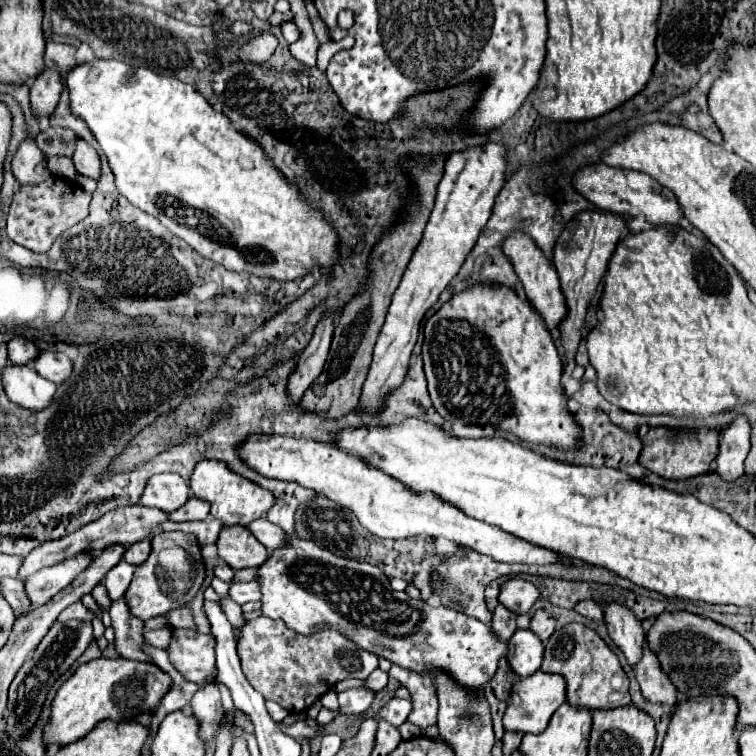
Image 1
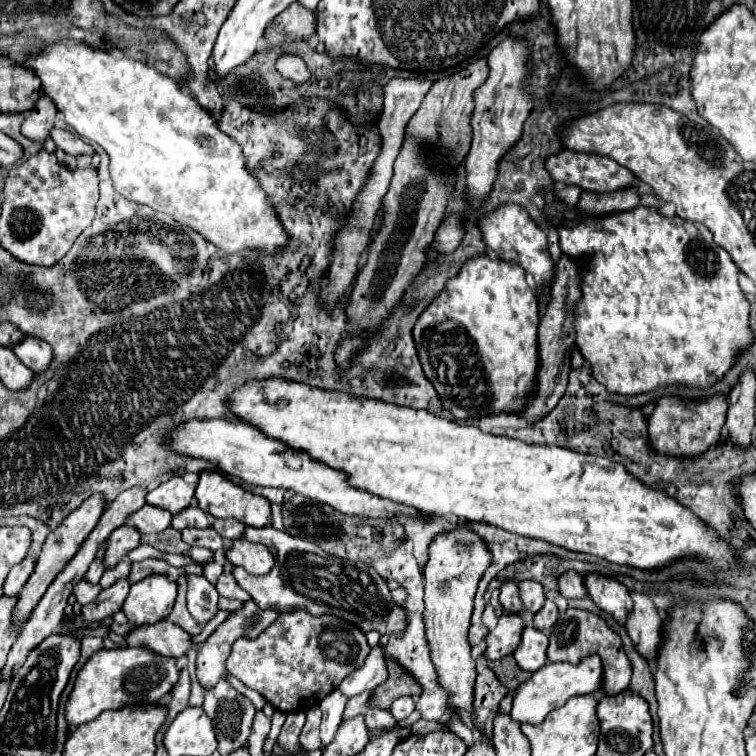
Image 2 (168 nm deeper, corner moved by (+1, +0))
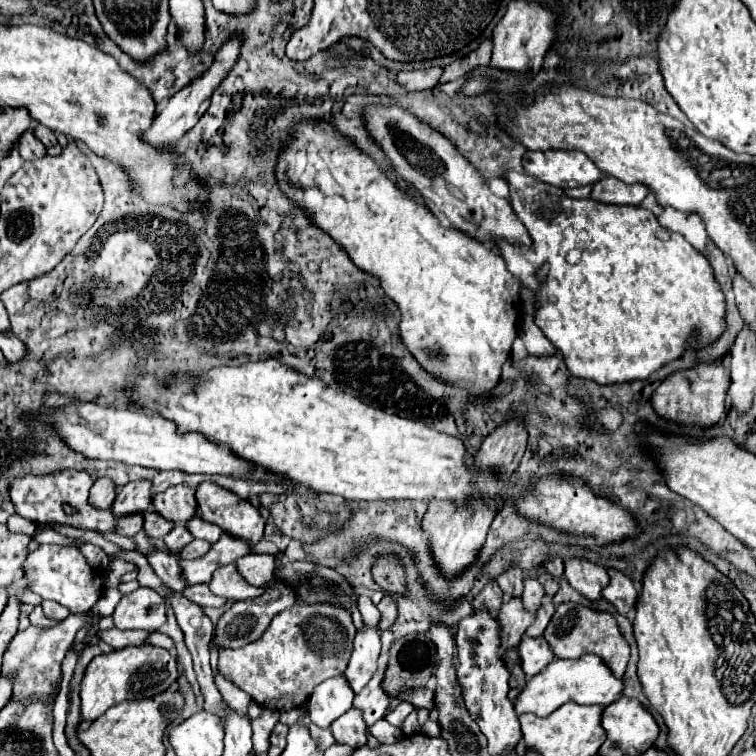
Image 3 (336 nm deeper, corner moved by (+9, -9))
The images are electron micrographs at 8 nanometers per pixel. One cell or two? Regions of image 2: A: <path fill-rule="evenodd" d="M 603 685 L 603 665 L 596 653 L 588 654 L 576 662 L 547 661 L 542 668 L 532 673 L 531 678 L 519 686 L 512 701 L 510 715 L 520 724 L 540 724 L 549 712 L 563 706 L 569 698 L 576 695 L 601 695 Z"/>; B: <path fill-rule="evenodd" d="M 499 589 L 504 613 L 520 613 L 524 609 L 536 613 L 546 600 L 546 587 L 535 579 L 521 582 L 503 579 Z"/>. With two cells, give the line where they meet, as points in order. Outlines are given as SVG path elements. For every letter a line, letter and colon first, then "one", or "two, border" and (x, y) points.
A: one
B: two, border (518, 582), (519, 596), (523, 609)

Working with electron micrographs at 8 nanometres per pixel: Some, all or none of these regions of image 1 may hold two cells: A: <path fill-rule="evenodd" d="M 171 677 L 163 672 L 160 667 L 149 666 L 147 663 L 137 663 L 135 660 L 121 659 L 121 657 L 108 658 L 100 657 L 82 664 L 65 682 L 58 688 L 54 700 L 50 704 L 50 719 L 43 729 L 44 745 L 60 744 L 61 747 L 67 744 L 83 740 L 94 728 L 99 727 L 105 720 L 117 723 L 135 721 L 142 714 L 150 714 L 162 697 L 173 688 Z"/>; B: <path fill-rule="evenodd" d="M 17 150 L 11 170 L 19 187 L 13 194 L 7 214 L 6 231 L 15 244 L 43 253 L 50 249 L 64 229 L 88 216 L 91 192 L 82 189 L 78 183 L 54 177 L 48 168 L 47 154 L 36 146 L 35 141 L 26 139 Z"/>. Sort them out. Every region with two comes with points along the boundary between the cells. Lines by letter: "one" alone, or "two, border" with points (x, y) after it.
A: one
B: two, border (53, 175), (42, 183), (19, 185)

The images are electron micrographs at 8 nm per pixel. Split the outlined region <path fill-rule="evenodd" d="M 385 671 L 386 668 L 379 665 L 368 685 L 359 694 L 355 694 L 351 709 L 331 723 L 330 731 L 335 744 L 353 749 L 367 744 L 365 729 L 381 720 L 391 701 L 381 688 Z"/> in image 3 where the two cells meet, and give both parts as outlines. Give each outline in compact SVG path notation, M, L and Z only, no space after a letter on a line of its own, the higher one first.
M379 665L378 671L375 672L368 685L359 694L355 694L355 698L353 698L353 708L361 711L365 724L368 727L380 721L383 715L387 713L387 709L389 709L391 698L381 688L385 671L386 668L383 669Z
M351 706L351 709L331 723L330 731L335 739L335 744L357 749L367 744L365 736L367 728L361 711Z

